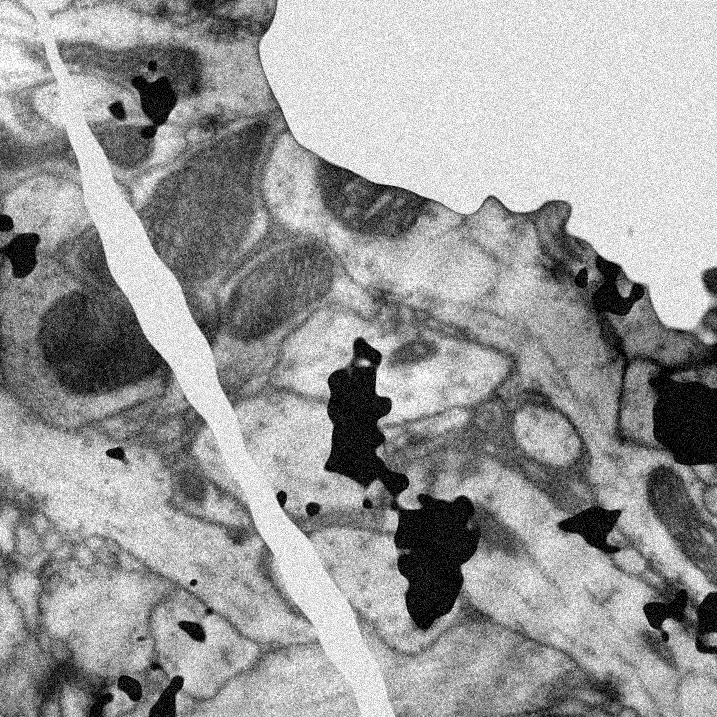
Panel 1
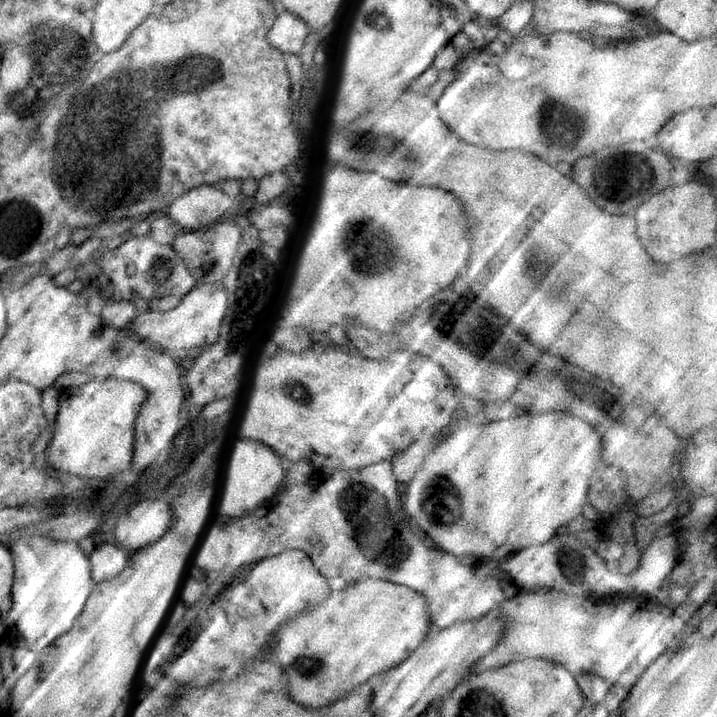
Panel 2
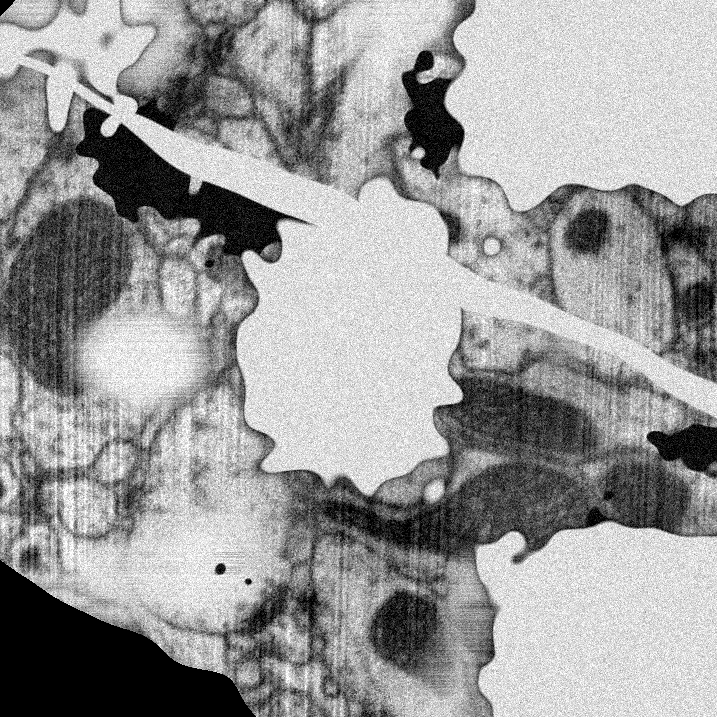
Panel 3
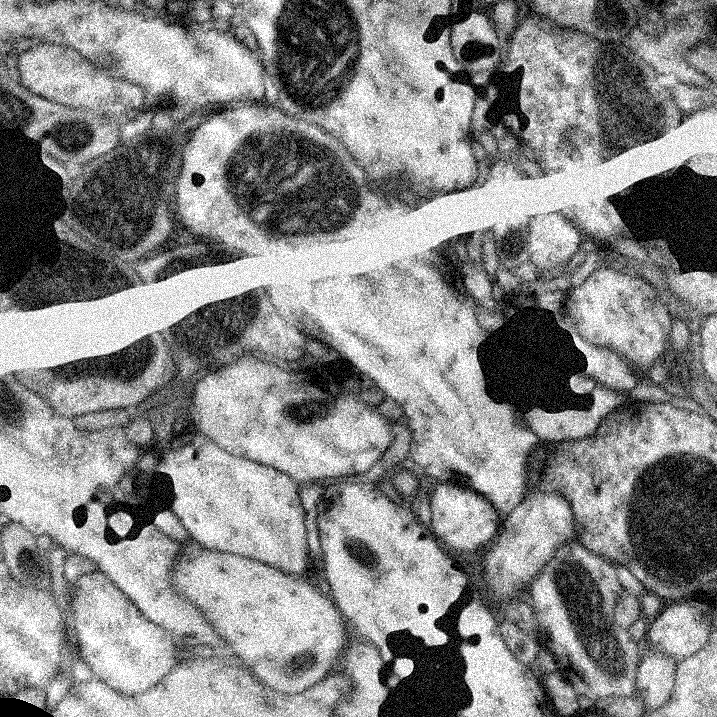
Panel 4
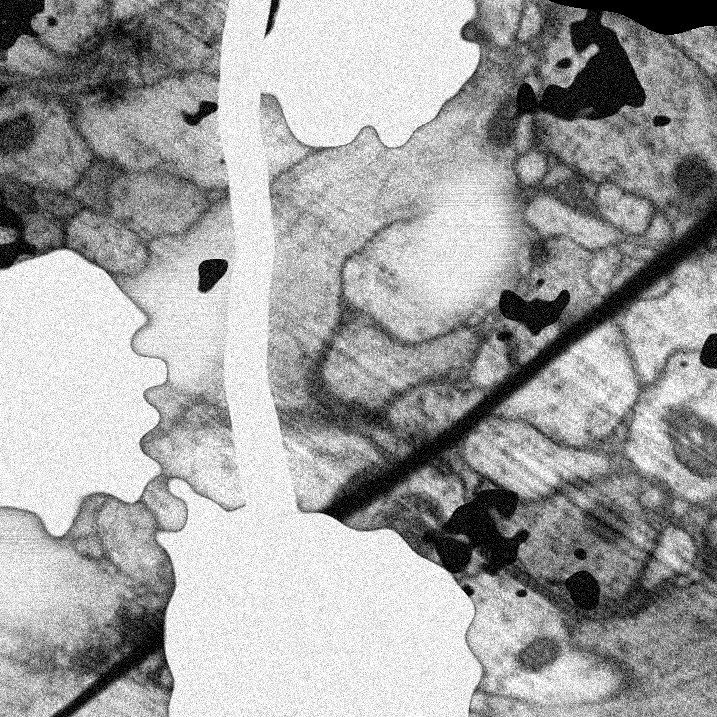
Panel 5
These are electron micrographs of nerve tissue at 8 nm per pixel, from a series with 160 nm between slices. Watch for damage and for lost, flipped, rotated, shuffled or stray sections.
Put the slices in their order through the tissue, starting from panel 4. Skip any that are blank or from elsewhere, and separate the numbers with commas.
4, 1, 3, 2, 5

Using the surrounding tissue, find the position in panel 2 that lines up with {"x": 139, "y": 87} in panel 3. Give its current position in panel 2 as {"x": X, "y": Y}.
{"x": 32, "y": 313}

